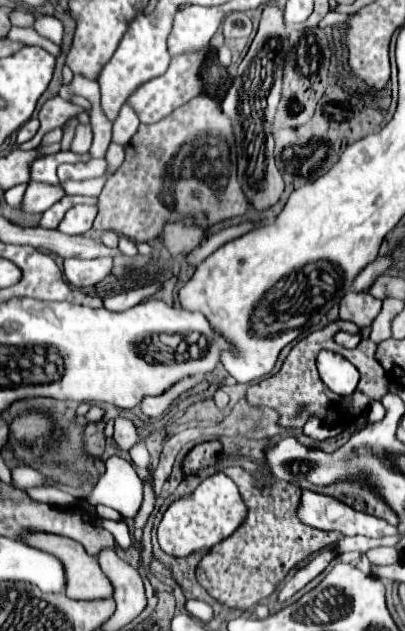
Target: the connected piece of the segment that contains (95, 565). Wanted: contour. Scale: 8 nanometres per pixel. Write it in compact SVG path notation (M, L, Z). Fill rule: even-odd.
M36 533L34 537L28 537L24 543L34 545L36 549L42 549L46 553L54 553L58 559L62 559L62 563L66 565L66 595L70 599L78 599L78 601L96 601L96 599L108 599L114 595L114 587L110 583L110 579L106 577L106 573L102 573L100 563L96 557L88 555L84 551L84 547L68 537L58 537L58 535L50 535L50 533Z

